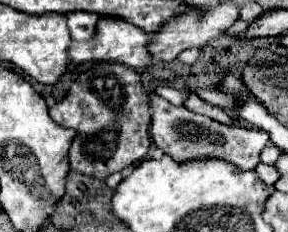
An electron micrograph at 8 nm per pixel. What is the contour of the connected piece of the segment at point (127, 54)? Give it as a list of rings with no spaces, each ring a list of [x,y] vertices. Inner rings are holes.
[[[99,18],[97,22],[97,38],[93,42],[73,42],[69,46],[69,60],[71,62],[85,62],[85,60],[109,60],[117,64],[125,64],[131,68],[139,66],[151,66],[151,56],[145,50],[145,44],[149,42],[149,34],[143,30],[137,30],[137,26],[121,22],[121,20],[109,20],[109,18]]]

